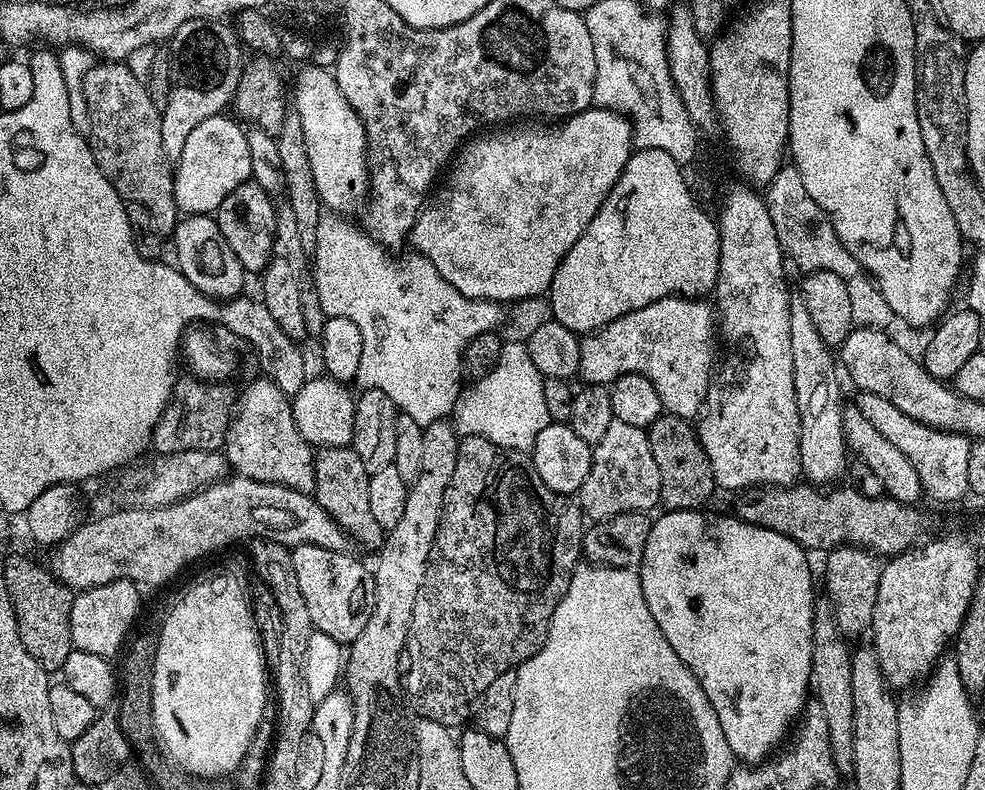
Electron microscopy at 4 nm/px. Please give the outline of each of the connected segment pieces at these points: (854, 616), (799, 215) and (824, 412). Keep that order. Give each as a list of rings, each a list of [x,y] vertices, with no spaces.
[[[845,546],[834,548],[823,557],[824,588],[830,602],[838,630],[846,638],[860,636],[869,631],[874,618],[874,602],[878,602],[878,582],[881,561],[873,553],[863,549]]]
[[[788,162],[782,168],[784,180],[784,224],[782,220],[782,247],[784,255],[798,267],[804,268],[805,273],[829,272],[838,274],[838,278],[849,280],[861,275],[860,263],[850,254],[847,244],[836,237],[836,231],[828,216],[818,206],[808,193],[808,187],[802,183],[802,174],[796,165]]]
[[[798,294],[790,299],[790,355],[794,357],[794,394],[798,398],[800,419],[800,470],[807,483],[832,486],[845,479],[850,463],[842,430],[846,404],[840,401],[840,384],[836,381],[837,357],[833,349],[822,342],[806,311],[804,299]]]

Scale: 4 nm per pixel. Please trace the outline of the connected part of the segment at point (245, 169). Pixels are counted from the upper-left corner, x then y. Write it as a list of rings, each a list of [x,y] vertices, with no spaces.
[[[219,114],[194,126],[187,135],[181,156],[174,161],[174,198],[181,213],[189,216],[214,214],[218,206],[226,202],[226,194],[252,179],[247,131],[243,127],[240,129],[241,125],[229,116]]]

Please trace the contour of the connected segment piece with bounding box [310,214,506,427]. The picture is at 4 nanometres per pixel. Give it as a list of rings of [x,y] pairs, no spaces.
[[[324,214],[321,215],[320,221],[318,222],[318,232],[316,234],[316,245],[314,246],[314,250],[310,254],[310,279],[315,287],[316,293],[318,294],[318,302],[322,306],[322,310],[324,311],[325,317],[329,316],[341,316],[342,318],[350,318],[350,322],[354,322],[358,326],[358,330],[362,330],[362,363],[358,365],[358,374],[356,375],[355,383],[359,385],[361,389],[366,388],[377,388],[378,390],[382,390],[382,394],[386,394],[386,398],[390,398],[390,402],[394,402],[396,404],[397,409],[403,414],[406,414],[412,418],[416,422],[416,424],[424,427],[426,425],[432,425],[434,422],[438,420],[445,419],[448,415],[455,413],[456,411],[456,400],[460,395],[462,395],[462,383],[460,384],[460,368],[465,367],[466,364],[466,353],[468,350],[468,344],[474,339],[478,338],[478,334],[486,334],[487,332],[491,332],[493,330],[499,329],[499,324],[506,320],[506,308],[503,303],[497,302],[495,300],[475,300],[474,298],[466,298],[462,294],[458,292],[458,290],[454,290],[454,286],[450,286],[450,282],[446,282],[442,278],[442,274],[438,274],[438,270],[434,270],[434,266],[429,262],[429,260],[425,256],[421,256],[419,252],[415,250],[405,251],[403,254],[405,256],[400,256],[395,260],[393,253],[389,251],[387,248],[383,248],[378,241],[374,238],[370,238],[367,232],[361,230],[359,227],[354,228],[350,224],[343,224],[341,217],[336,214]]]

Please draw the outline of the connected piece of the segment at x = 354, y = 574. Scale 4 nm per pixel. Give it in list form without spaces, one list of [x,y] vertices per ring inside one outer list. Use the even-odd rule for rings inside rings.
[[[303,544],[291,549],[294,574],[302,590],[302,599],[310,610],[313,629],[330,634],[339,644],[348,646],[366,630],[370,614],[374,610],[374,578],[372,572],[360,560],[348,552],[322,550],[322,546]]]

